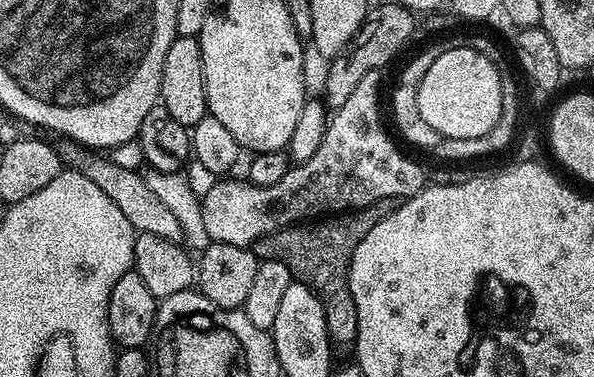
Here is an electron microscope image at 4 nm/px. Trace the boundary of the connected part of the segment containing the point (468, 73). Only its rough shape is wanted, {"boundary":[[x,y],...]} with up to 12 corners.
{"boundary":[[450,46],[420,82],[424,122],[480,138],[501,114],[499,65]]}

